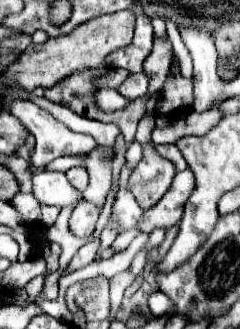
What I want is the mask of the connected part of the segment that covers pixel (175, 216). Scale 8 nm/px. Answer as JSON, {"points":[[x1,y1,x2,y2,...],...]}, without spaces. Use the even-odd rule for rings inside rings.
{"points":[[186,168,184,172,176,174,170,190,160,198,160,202,144,212,142,220,136,226,138,232,152,234,156,228,170,228,178,224,190,190,194,190,194,174,190,174]]}

